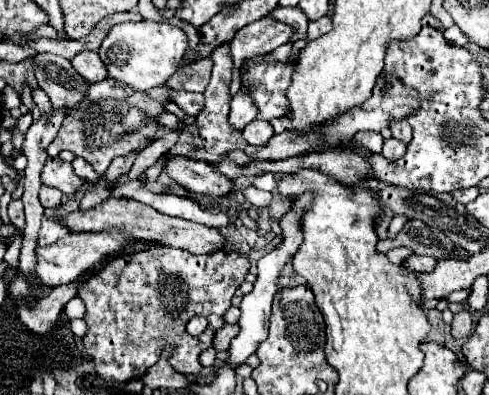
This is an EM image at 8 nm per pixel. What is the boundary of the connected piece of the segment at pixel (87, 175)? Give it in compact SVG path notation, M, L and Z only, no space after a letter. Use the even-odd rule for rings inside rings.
M75 158L75 160L71 162L71 166L73 166L73 172L75 172L83 182L87 182L87 184L95 184L95 182L101 180L101 176L99 176L83 158Z

